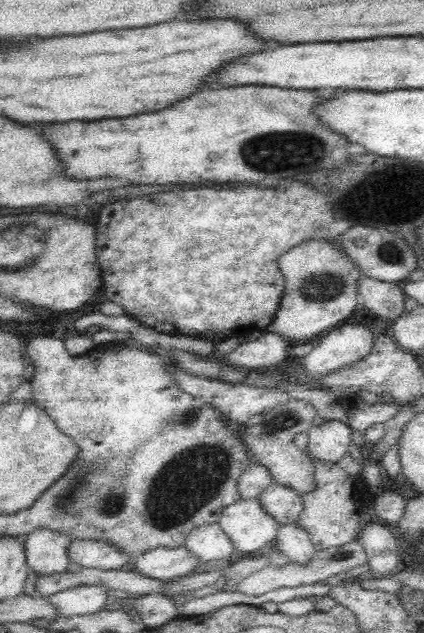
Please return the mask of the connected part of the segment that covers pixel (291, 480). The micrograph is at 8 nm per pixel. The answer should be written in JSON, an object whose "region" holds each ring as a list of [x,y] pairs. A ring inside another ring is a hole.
{"region":[[[290,398],[287,402],[279,406],[267,409],[264,413],[262,423],[252,427],[238,427],[239,437],[248,450],[254,454],[256,462],[264,464],[273,479],[282,486],[290,487],[300,494],[308,494],[317,489],[316,478],[314,478],[315,465],[294,445],[293,439],[296,433],[306,432],[317,410],[313,404],[302,400]]]}

